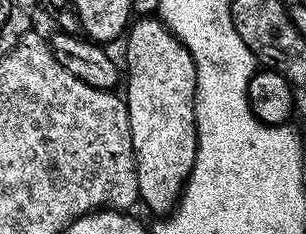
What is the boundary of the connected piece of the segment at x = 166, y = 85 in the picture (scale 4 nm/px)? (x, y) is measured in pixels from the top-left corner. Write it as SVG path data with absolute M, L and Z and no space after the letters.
M138 17L129 24L125 32L126 39L126 67L124 63L124 98L128 117L132 125L132 149L134 150L134 160L136 161L136 173L138 174L138 198L150 211L155 211L155 216L165 217L178 206L178 197L182 190L186 188L188 177L192 173L192 165L196 161L196 145L198 144L198 134L196 133L196 109L194 108L194 98L196 97L196 65L192 61L192 53L183 45L172 32L167 29L166 24L158 17Z

